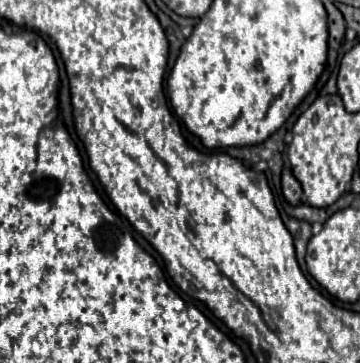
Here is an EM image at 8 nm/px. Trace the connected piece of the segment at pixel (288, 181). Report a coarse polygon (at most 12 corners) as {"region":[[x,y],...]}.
{"region":[[290,167],[282,171],[282,193],[290,205],[302,201],[302,187]]}

